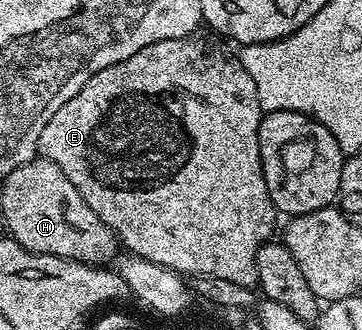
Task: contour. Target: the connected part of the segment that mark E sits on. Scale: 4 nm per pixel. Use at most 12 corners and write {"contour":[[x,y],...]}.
{"contour":[[157,40],[41,128],[132,255],[254,287],[253,76]]}

